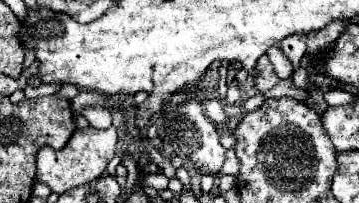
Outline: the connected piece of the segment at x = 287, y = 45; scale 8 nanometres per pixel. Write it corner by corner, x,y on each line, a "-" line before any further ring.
303,34
287,36
287,40
283,40
279,46
285,52
285,56
293,62
293,66
299,68
299,60
305,54
305,36

